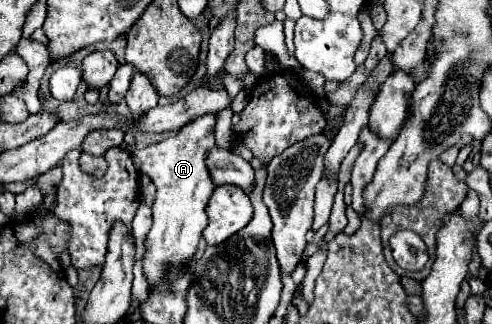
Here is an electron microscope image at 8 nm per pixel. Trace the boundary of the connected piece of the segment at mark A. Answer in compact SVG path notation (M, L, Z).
M202 114L196 116L192 122L188 122L186 126L182 126L178 134L168 136L162 142L150 144L140 152L138 150L132 152L136 168L148 174L158 188L152 206L154 224L144 240L148 246L148 252L144 254L144 276L150 284L150 290L154 290L154 286L160 282L168 264L186 266L186 262L190 262L192 256L196 254L202 230L208 222L204 208L216 188L206 166L206 156L216 146L214 126L216 114Z

